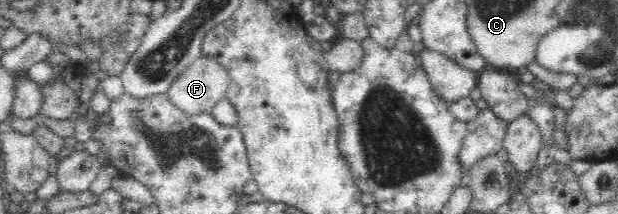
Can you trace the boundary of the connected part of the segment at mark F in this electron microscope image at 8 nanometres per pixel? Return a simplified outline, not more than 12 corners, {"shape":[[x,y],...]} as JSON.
{"shape":[[200,57],[166,96],[187,116],[210,113],[228,71]]}

